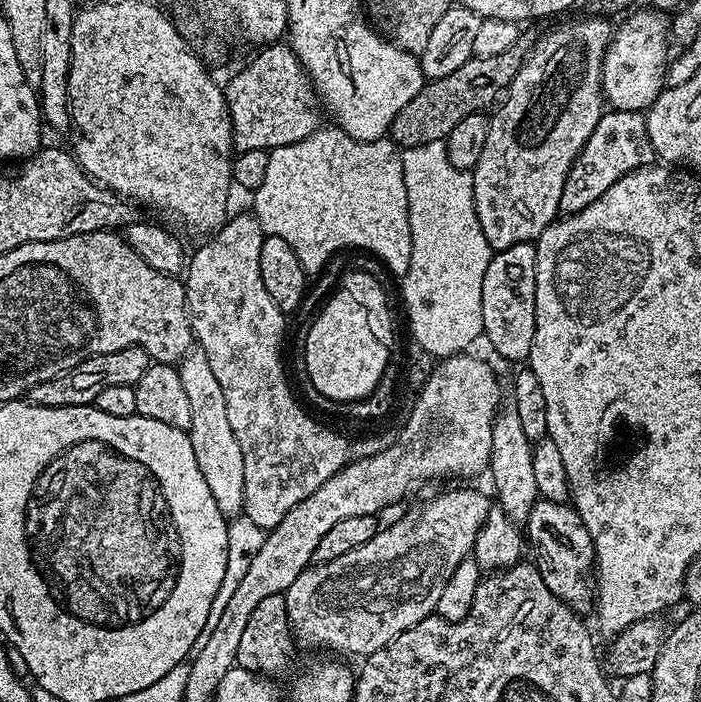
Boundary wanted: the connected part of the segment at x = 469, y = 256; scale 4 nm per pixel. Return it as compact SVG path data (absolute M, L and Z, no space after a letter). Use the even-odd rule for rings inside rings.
M443 140L426 142L425 145L405 148L401 151L400 161L402 162L402 178L406 178L406 202L410 210L410 266L404 271L402 283L402 300L468 300L468 312L472 312L472 320L468 320L468 336L473 336L477 341L481 339L484 327L482 320L476 320L476 308L482 308L482 278L486 278L486 266L490 266L494 250L486 242L486 234L482 234L482 226L478 226L478 214L474 210L474 186L472 185L471 171L454 166L450 162L448 151Z

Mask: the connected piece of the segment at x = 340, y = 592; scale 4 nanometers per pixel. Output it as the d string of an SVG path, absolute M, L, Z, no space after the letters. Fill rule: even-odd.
M456 488L453 492L444 492L441 496L434 497L429 504L422 505L413 516L404 516L401 520L394 521L389 528L381 527L376 536L370 538L370 542L366 542L362 546L354 546L354 550L346 550L346 554L342 554L342 558L334 558L330 562L322 562L321 564L313 563L304 568L302 574L298 574L298 578L294 578L294 583L282 593L286 602L288 622L292 625L293 637L299 643L301 640L302 643L313 644L316 648L329 648L332 651L329 653L332 654L345 652L346 655L357 656L357 658L363 658L382 650L382 646L386 646L391 640L398 638L398 634L418 626L418 622L422 622L427 616L435 613L436 603L439 596L442 595L442 589L446 587L446 582L450 582L450 574L454 574L454 570L458 570L460 563L473 555L475 536L487 518L489 507L490 500L488 501L482 493L475 492L472 488Z

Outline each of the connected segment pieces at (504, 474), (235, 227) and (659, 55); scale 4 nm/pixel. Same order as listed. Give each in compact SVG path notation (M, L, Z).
M508 402L496 413L492 423L492 449L488 459L487 471L492 472L492 484L496 487L495 503L517 525L523 525L528 512L540 496L538 485L534 483L534 466L532 465L533 441L526 438L518 419L518 410Z
M254 214L248 216L233 215L224 225L211 236L203 241L204 244L196 253L191 253L186 264L186 277L183 281L184 297L188 300L188 316L192 320L192 335L199 351L206 354L210 362L210 370L214 370L214 375L218 378L218 383L222 386L222 394L226 394L226 418L230 418L230 430L234 430L234 438L238 438L238 446L242 446L242 474L244 475L244 507L243 515L250 518L257 526L262 526L265 530L271 530L286 518L286 514L298 502L305 500L322 482L326 482L336 472L340 471L350 460L350 440L344 436L339 436L332 428L327 428L324 424L319 424L316 420L311 420L304 413L304 408L292 397L292 388L288 385L288 380L284 377L284 364L280 361L280 347L284 344L284 320L285 313L274 306L274 298L266 294L266 286L262 286L262 270L258 270L258 258L262 254L262 242L264 241L264 231Z
M633 11L627 17L629 20L621 28L615 29L608 50L604 53L602 92L607 103L621 112L644 112L660 97L666 84L666 69L670 59L670 28L666 20L664 24L663 11L647 11Z

